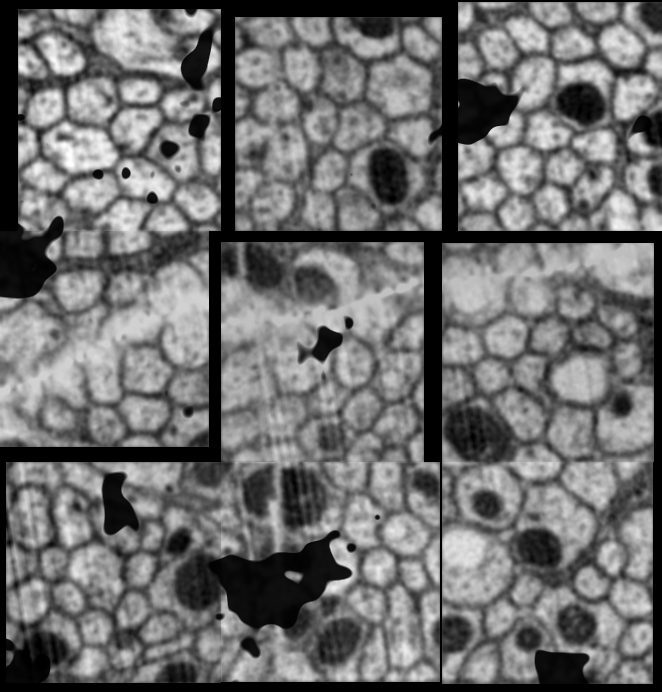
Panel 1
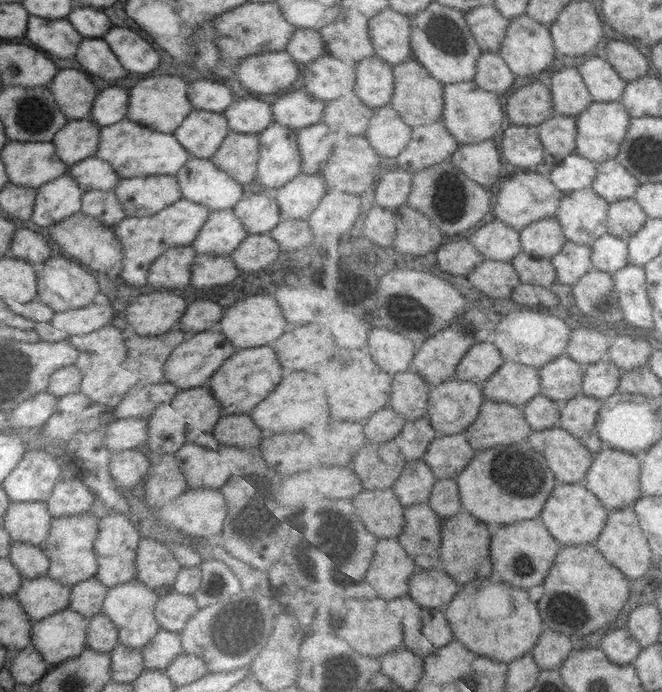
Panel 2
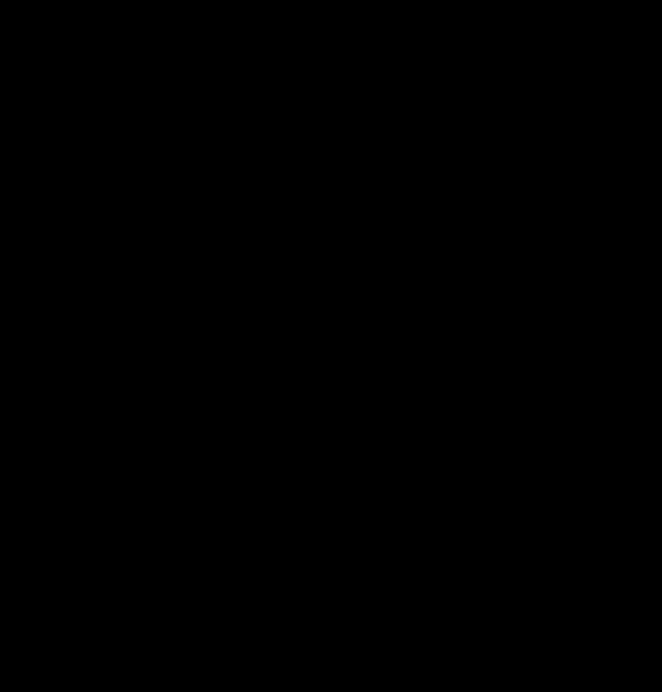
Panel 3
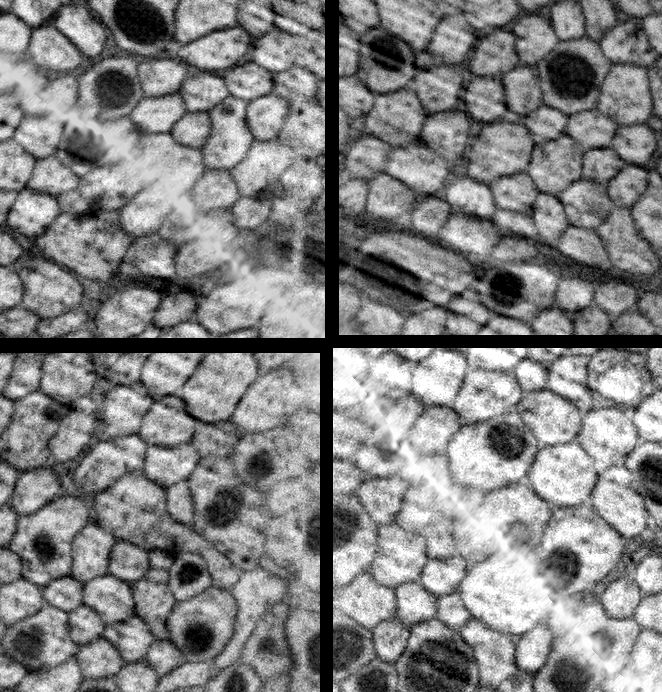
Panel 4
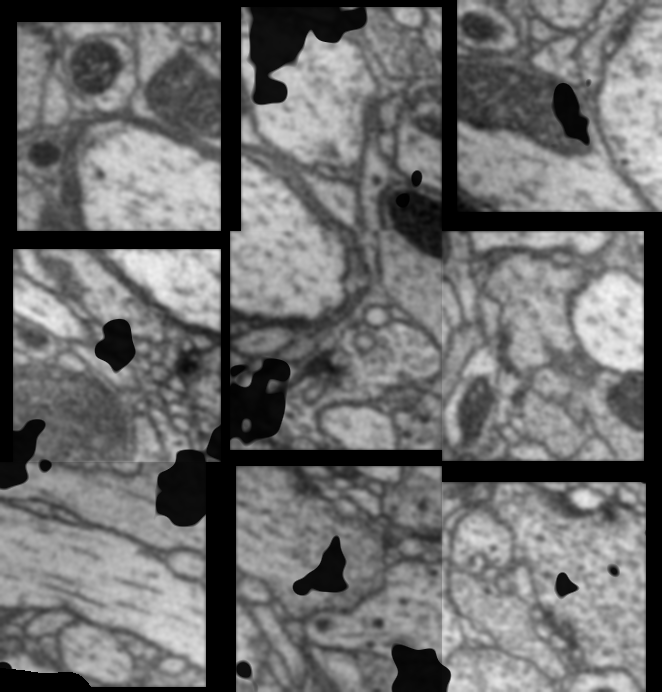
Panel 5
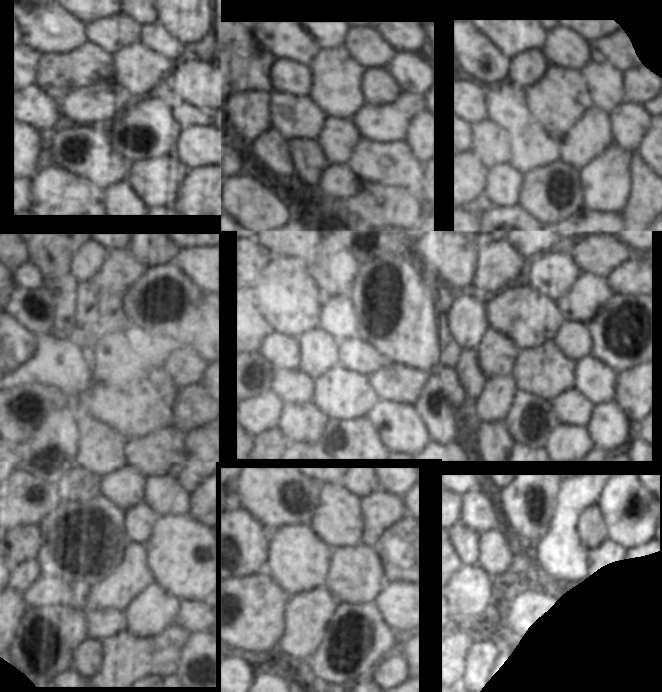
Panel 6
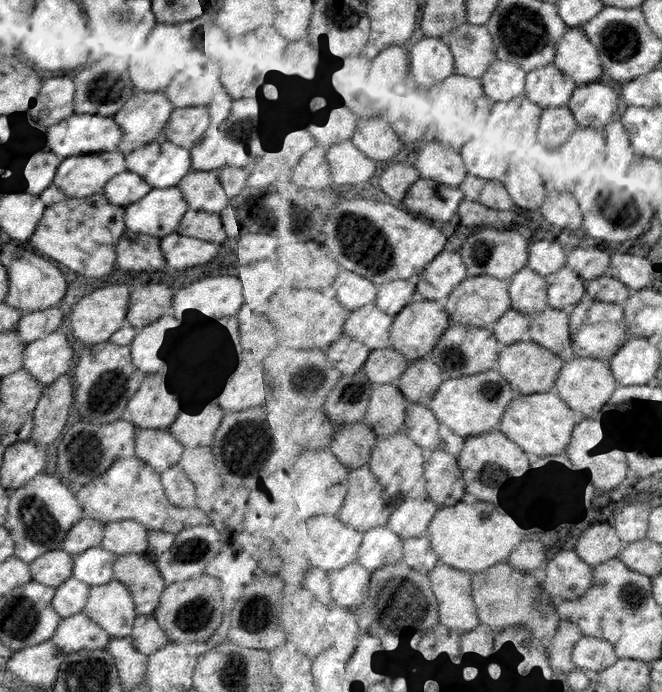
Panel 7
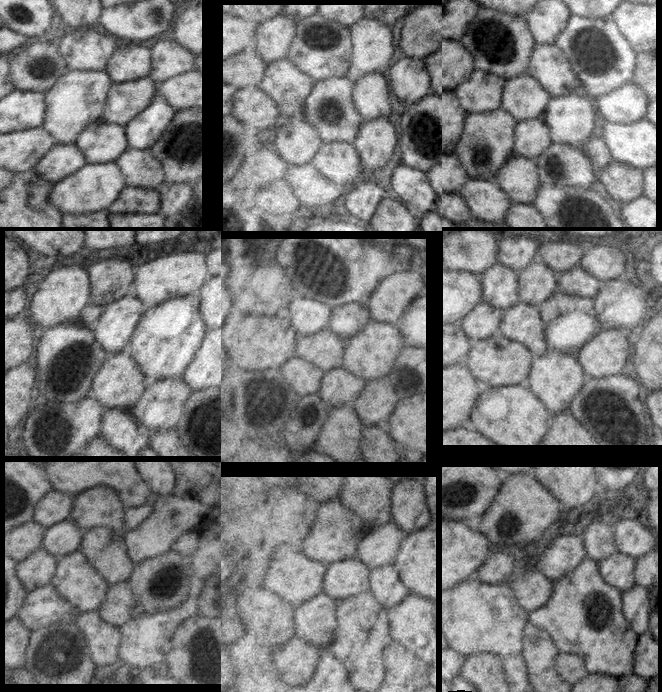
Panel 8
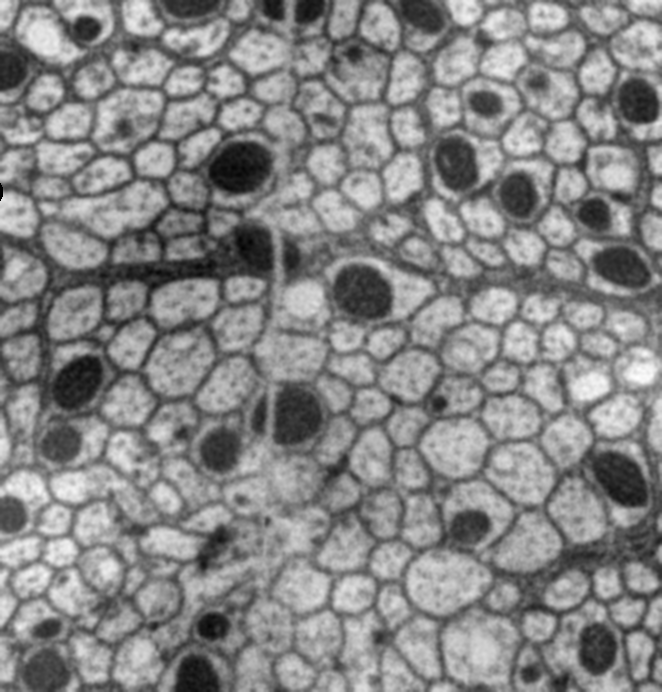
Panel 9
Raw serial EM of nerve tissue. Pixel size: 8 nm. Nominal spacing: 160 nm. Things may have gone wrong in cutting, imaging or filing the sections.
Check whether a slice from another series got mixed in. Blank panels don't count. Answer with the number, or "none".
5

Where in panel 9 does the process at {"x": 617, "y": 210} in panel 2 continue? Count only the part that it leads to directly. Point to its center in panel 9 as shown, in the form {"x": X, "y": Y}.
{"x": 572, "y": 185}

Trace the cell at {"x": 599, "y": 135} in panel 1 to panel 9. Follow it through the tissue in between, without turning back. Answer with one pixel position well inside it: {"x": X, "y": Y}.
{"x": 614, "y": 169}

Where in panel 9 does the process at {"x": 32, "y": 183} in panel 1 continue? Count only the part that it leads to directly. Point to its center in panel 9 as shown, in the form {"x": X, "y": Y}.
{"x": 16, "y": 167}

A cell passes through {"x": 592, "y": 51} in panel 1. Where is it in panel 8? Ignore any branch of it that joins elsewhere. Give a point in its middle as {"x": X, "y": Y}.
{"x": 549, "y": 19}

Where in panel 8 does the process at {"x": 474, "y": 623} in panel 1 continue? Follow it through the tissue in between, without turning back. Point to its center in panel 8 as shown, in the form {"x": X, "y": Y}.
{"x": 414, "y": 622}

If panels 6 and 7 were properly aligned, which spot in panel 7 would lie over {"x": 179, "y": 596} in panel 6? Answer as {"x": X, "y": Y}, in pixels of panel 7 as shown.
{"x": 503, "y": 559}

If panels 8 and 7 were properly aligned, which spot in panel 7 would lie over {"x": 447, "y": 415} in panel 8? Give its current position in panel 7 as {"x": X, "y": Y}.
{"x": 474, "y": 423}

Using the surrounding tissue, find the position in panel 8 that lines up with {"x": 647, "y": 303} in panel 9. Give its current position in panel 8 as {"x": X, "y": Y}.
{"x": 624, "y": 243}

